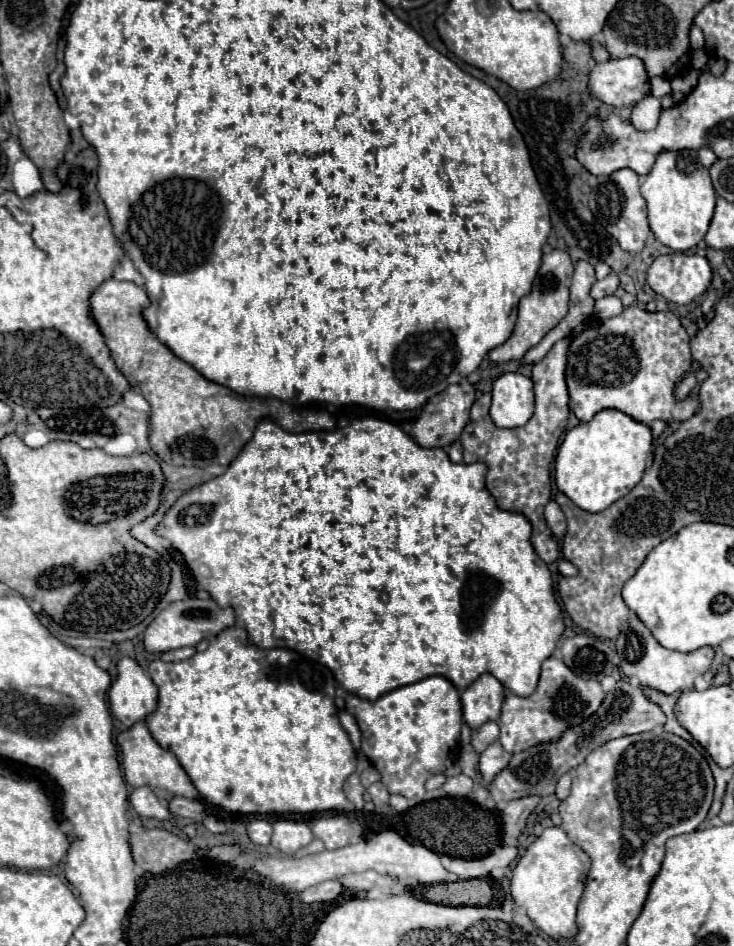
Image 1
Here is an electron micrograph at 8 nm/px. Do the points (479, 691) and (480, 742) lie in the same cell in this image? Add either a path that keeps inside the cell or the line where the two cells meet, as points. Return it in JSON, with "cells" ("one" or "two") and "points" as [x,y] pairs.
{"cells":"two","points":[[473,730],[478,729],[478,727],[481,727],[482,725],[484,725],[484,723],[487,723],[488,721],[497,721]]}

